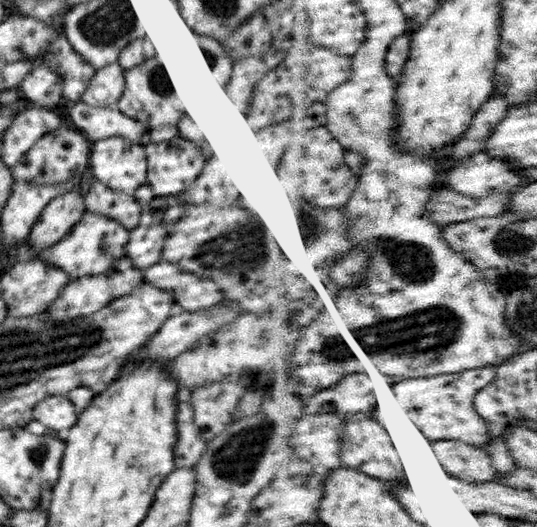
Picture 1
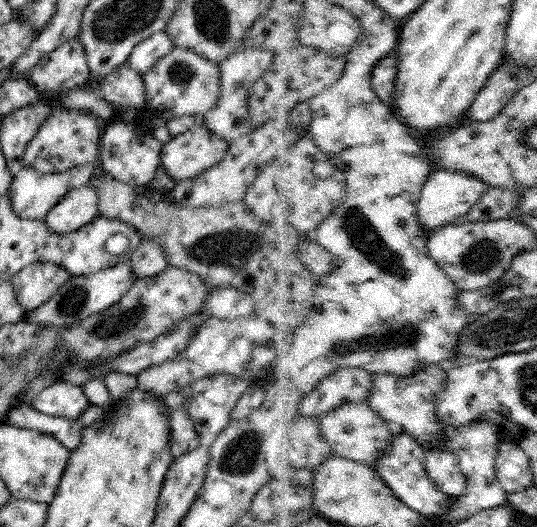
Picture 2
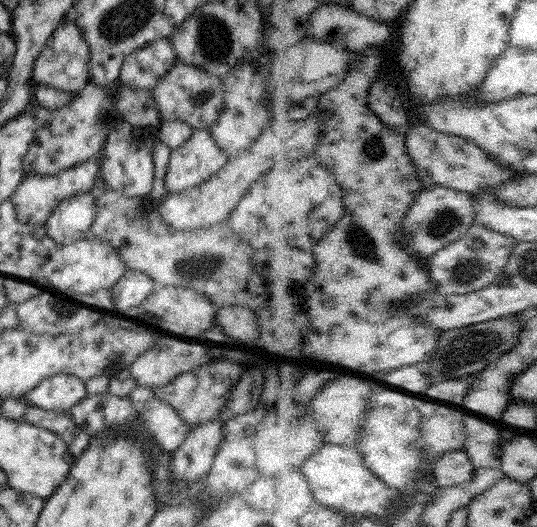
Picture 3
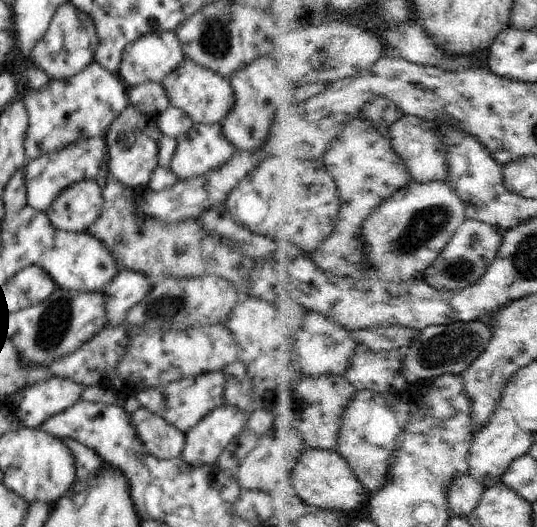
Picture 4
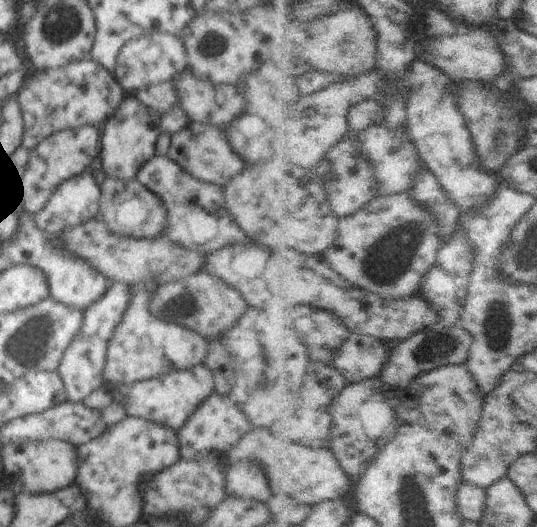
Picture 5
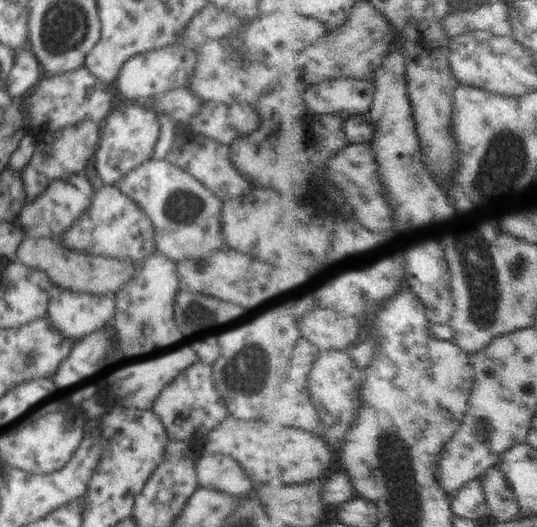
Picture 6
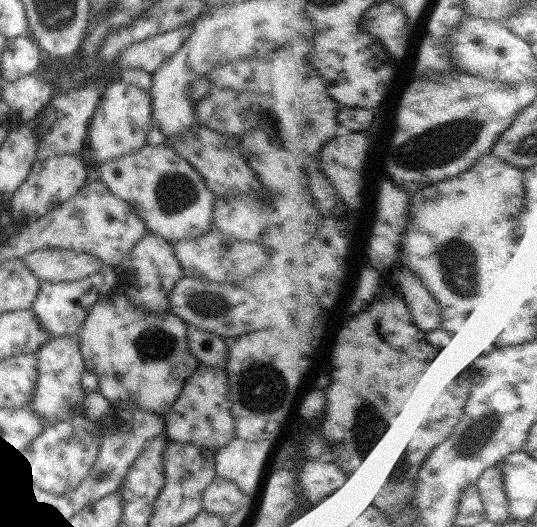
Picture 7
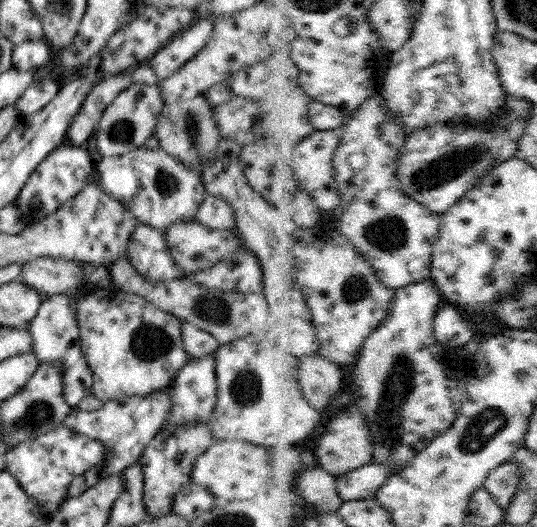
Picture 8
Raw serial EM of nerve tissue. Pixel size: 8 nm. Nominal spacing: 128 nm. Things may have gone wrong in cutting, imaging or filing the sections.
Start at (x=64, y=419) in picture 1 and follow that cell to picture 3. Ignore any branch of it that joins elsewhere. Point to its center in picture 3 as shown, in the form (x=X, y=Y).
(x=60, y=393)

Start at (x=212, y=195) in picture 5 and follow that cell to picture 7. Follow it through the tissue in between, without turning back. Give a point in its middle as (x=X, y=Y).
(x=164, y=188)

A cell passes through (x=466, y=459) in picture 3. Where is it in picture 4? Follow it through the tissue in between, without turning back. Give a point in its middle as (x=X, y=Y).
(x=466, y=494)

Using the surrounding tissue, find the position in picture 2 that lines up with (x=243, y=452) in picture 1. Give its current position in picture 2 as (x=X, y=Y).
(x=247, y=450)

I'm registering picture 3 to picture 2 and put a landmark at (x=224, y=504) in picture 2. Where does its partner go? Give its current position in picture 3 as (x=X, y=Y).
(x=226, y=498)

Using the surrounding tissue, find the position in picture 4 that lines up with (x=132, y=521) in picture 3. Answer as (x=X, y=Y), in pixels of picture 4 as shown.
(x=130, y=526)

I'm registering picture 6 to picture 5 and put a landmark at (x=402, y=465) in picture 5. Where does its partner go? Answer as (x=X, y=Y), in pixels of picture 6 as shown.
(x=396, y=452)

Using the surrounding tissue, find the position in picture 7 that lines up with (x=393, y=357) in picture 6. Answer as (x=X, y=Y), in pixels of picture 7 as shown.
(x=378, y=365)

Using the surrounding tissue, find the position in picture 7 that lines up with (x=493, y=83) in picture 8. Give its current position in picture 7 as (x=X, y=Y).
(x=472, y=73)

